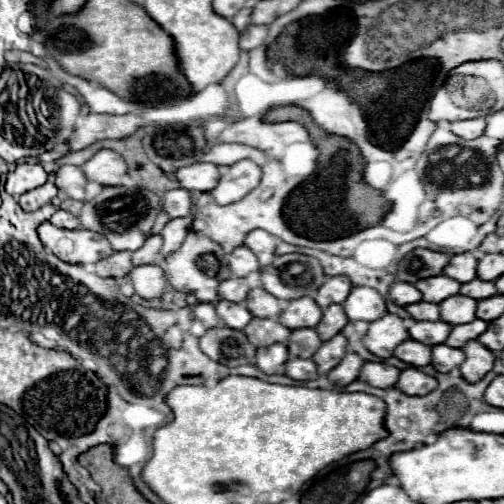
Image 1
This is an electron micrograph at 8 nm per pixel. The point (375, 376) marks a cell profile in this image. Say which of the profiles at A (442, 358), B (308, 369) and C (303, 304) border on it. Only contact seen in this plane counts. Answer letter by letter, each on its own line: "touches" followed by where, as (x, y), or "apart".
A: apart
B: apart
C: apart

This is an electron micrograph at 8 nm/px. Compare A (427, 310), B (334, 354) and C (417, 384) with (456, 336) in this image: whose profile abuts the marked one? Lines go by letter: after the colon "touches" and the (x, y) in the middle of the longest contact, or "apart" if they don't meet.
A: apart
B: apart
C: apart

